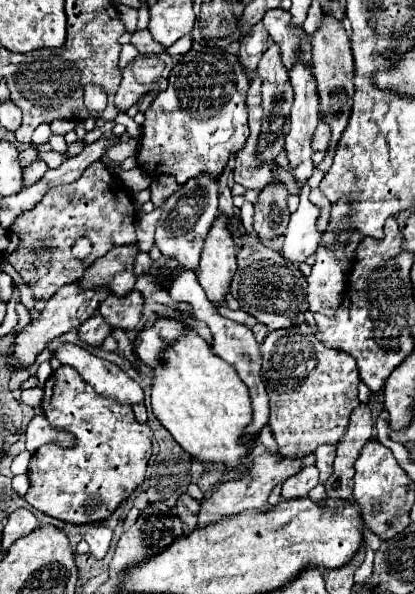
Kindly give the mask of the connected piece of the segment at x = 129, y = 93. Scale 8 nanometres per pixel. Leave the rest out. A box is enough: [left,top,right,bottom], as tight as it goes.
[115,66,147,112]

